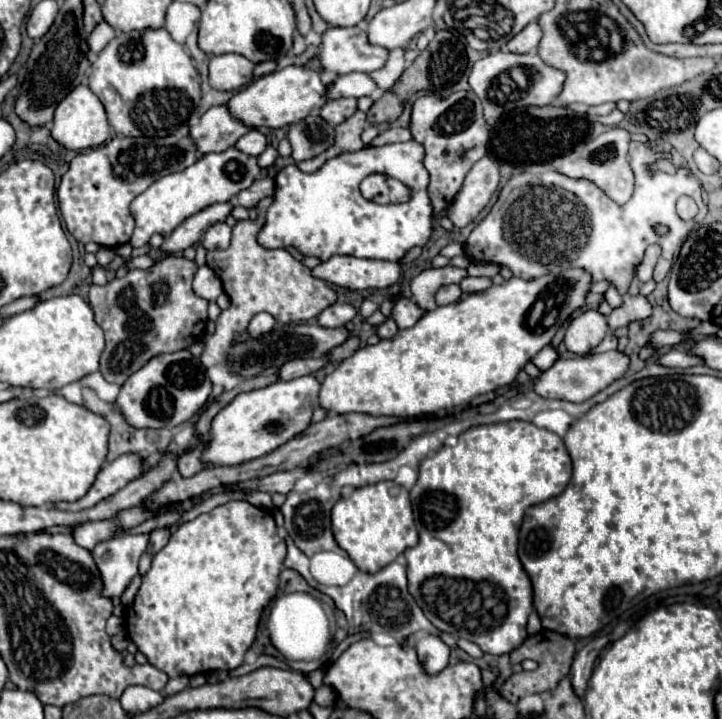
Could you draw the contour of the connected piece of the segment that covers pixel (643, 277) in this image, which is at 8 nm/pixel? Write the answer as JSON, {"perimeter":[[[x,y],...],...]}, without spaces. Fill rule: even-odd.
{"perimeter":[[[653,244],[653,246],[649,246],[649,248],[645,250],[645,256],[643,256],[643,260],[641,260],[639,268],[637,268],[637,278],[639,278],[641,282],[647,282],[647,280],[653,278],[653,268],[655,268],[655,264],[657,264],[659,254],[661,254],[661,246],[657,246],[657,244]]]}

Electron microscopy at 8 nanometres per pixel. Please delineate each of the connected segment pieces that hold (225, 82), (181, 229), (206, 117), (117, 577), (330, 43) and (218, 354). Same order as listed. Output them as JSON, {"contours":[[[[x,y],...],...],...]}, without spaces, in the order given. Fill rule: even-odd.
{"contours":[[[[239,54],[213,56],[209,62],[209,84],[215,90],[239,90],[253,80],[255,64]]],[[[225,202],[225,204],[211,204],[207,208],[203,208],[201,212],[189,216],[181,226],[177,226],[163,242],[161,250],[165,254],[179,254],[185,248],[197,244],[203,234],[215,224],[215,222],[225,222],[227,216],[231,214],[233,204]]],[[[213,106],[201,116],[199,124],[189,130],[189,138],[201,154],[209,154],[235,146],[247,130],[249,126],[231,118],[227,106]]],[[[149,534],[115,536],[99,542],[91,554],[103,580],[101,596],[119,598],[129,580],[137,574],[137,562],[147,550]]],[[[329,26],[323,34],[323,44],[317,54],[319,68],[323,72],[333,72],[335,76],[349,72],[375,72],[387,60],[389,50],[381,46],[371,46],[365,38],[361,26],[333,28]]],[[[263,198],[257,204],[257,218],[255,220],[245,220],[237,222],[233,226],[233,240],[227,250],[209,250],[207,252],[207,266],[217,272],[217,276],[223,282],[223,290],[229,296],[231,304],[221,316],[217,318],[217,328],[211,340],[205,340],[205,350],[201,354],[201,362],[205,366],[219,364],[227,358],[227,354],[233,348],[233,342],[237,334],[247,330],[249,320],[257,312],[269,312],[275,320],[279,322],[289,322],[289,320],[311,320],[315,318],[321,310],[337,302],[337,292],[321,278],[315,278],[311,270],[295,260],[287,250],[261,250],[257,244],[257,230],[261,228],[261,218],[265,206],[271,206],[273,198]]]]}

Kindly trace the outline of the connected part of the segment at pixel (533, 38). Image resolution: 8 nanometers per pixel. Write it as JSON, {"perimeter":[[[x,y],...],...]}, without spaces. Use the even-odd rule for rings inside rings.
{"perimeter":[[[533,20],[533,22],[529,22],[517,36],[513,36],[511,40],[509,40],[509,44],[507,44],[507,48],[511,50],[511,52],[515,52],[515,54],[535,54],[537,52],[537,46],[539,46],[539,42],[541,42],[541,36],[543,36],[543,32],[541,32],[541,28],[539,28],[539,24]]]}

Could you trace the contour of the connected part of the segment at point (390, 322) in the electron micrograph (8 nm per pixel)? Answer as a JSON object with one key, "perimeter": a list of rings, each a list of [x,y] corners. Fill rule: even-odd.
{"perimeter":[[[387,318],[379,328],[377,328],[377,334],[379,334],[379,338],[393,338],[395,334],[397,334],[397,324],[395,324],[395,320],[393,318]]]}

